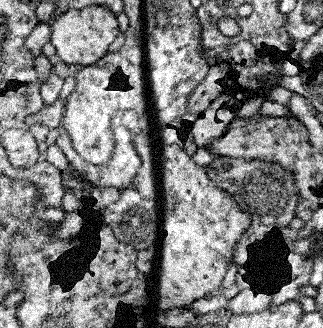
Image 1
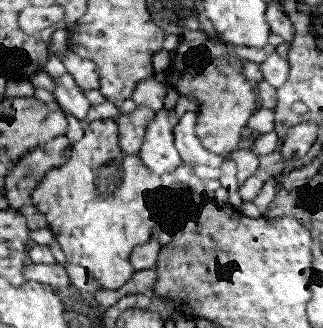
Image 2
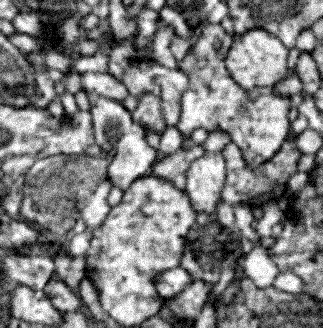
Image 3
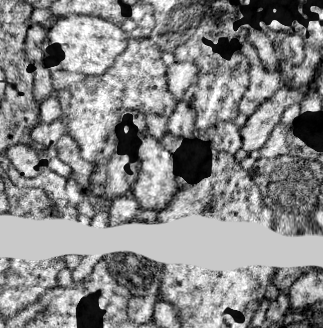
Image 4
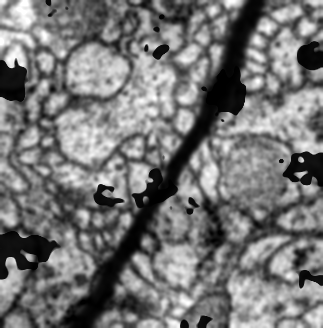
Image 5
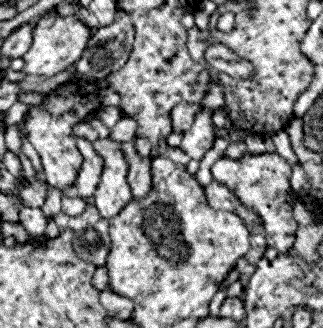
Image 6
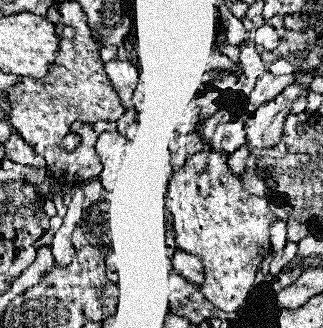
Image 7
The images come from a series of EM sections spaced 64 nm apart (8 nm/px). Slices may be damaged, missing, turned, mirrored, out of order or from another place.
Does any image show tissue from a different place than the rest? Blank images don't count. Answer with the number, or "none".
none

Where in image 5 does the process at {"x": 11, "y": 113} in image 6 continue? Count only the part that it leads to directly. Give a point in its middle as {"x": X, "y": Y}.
{"x": 31, "y": 156}

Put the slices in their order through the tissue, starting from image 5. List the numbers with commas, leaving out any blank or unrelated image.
5, 3, 7, 4, 1, 2, 6

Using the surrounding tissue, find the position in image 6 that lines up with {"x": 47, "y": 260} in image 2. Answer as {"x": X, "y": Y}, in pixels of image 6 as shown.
{"x": 227, "y": 311}

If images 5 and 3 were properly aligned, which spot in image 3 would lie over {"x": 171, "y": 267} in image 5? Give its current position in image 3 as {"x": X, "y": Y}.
{"x": 135, "y": 300}

